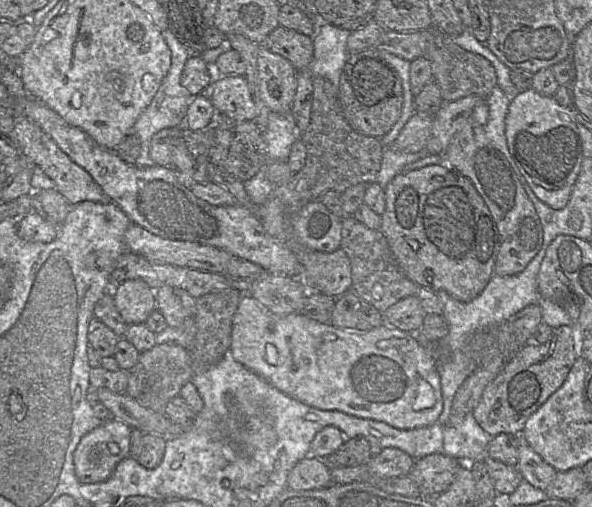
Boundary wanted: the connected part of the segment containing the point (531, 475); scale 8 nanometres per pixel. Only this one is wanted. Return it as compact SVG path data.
M521 434L517 468L524 480L545 491L556 475L556 470L545 462L524 440Z

